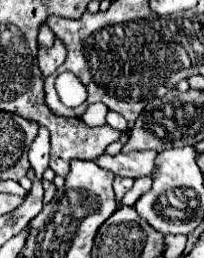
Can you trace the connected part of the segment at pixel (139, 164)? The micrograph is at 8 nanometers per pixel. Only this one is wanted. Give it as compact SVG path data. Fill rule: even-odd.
M133 151L127 155L119 153L115 157L101 155L95 159L95 163L103 169L113 171L119 177L137 179L143 175L151 177L151 173L155 171L155 157L157 157L157 153L151 153L151 151Z

